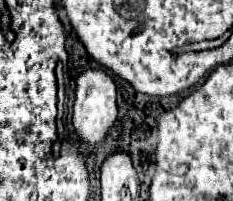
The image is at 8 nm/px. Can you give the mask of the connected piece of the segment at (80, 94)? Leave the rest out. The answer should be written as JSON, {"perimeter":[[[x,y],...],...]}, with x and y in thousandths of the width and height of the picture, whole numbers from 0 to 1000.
{"perimeter":[[[361,348],[326,398],[326,498],[318,498],[318,637],[343,687],[361,687],[378,716],[429,706],[464,637],[489,617],[506,567],[498,537],[498,418],[481,378],[446,348]]]}

